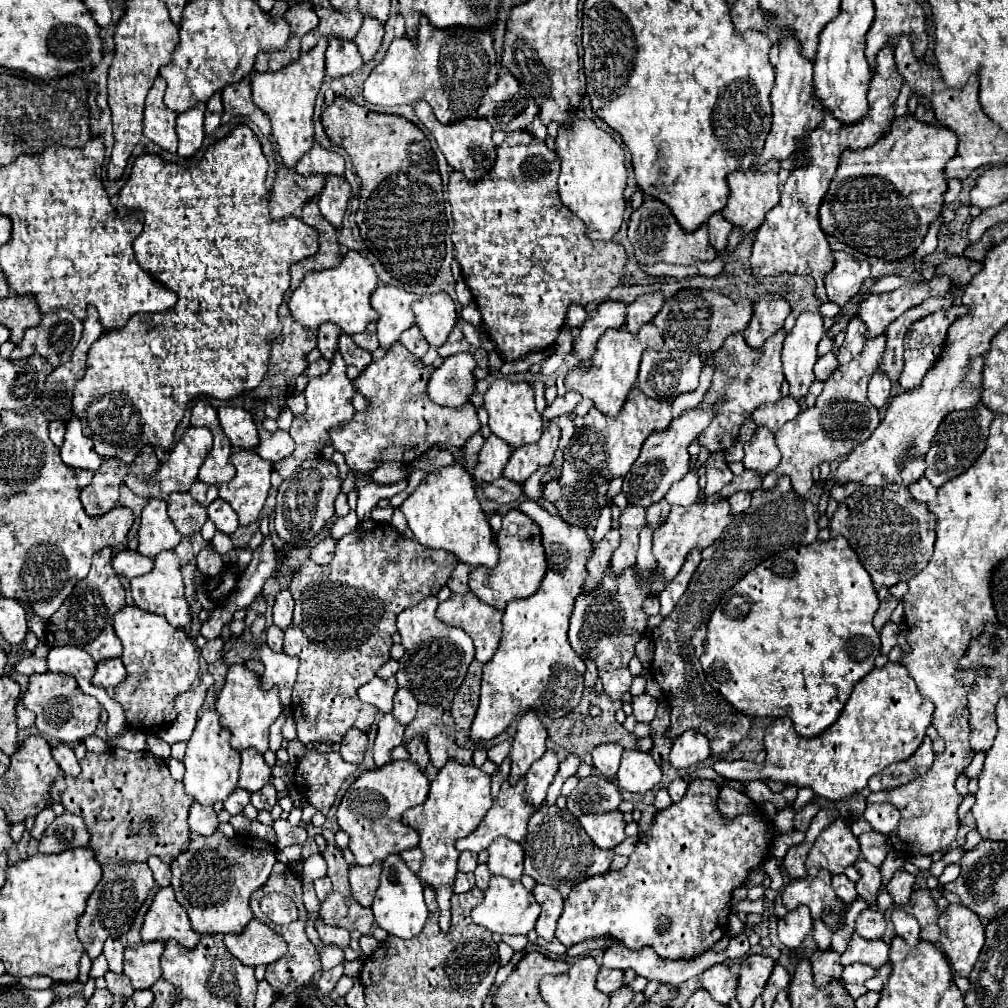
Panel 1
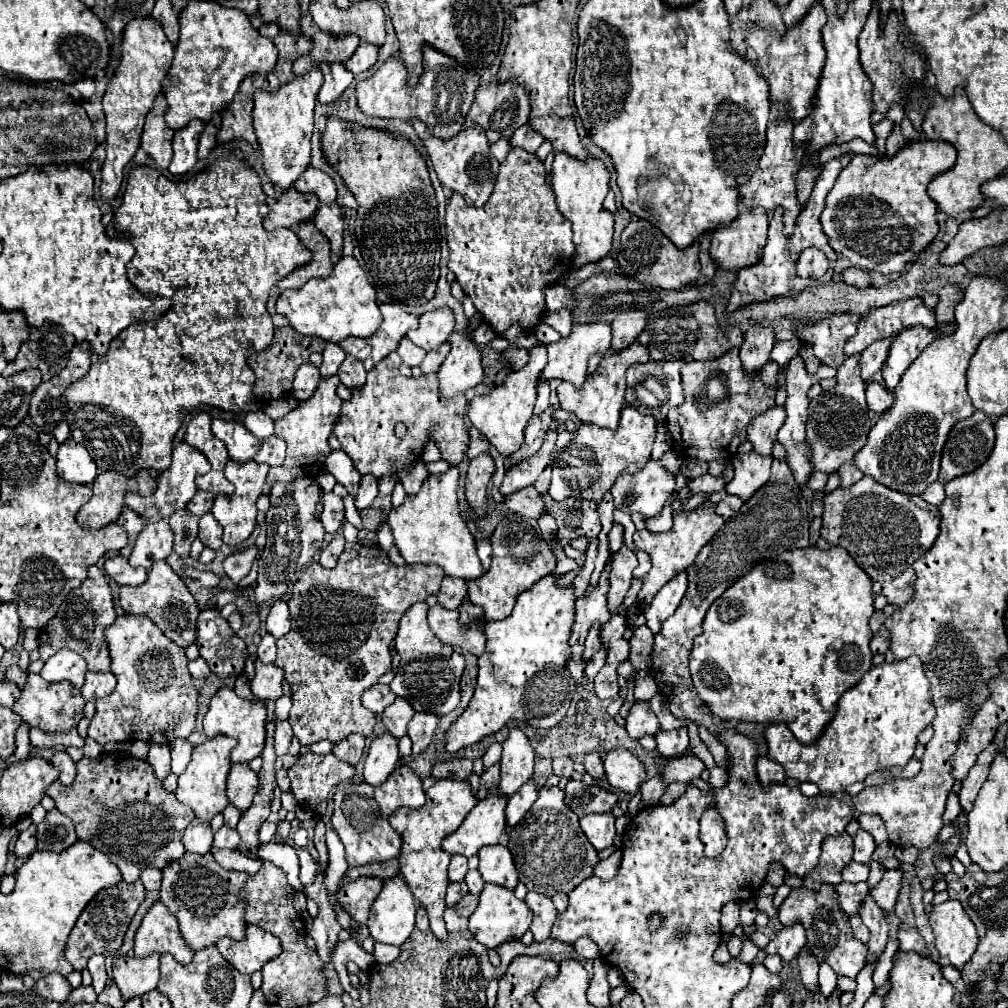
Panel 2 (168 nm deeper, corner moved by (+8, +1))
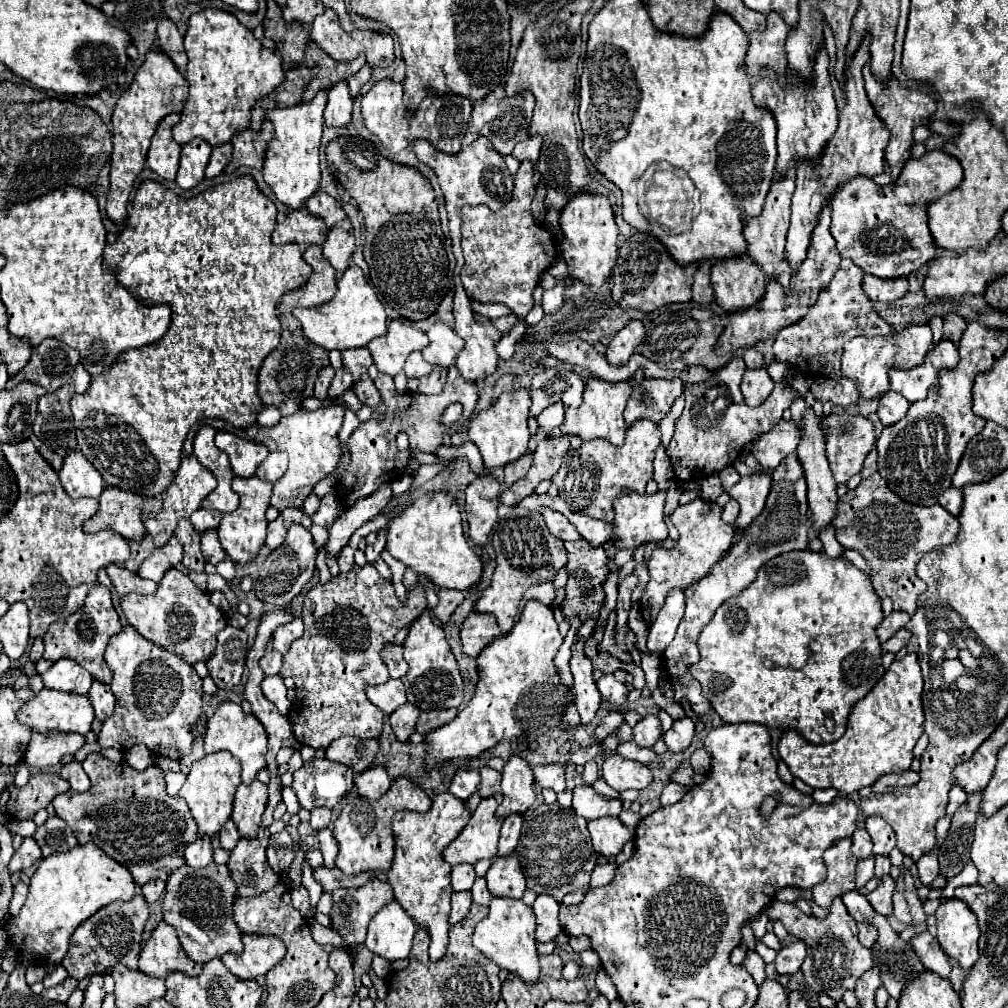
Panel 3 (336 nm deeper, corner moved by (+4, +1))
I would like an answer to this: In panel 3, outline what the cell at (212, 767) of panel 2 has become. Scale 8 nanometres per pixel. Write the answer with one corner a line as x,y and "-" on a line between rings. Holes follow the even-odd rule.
227,751
209,753
201,761
193,763
179,795
187,801
191,815
199,827
199,833
211,837
225,825
225,821
231,817
231,803
233,803
233,795
239,783
241,783
239,761

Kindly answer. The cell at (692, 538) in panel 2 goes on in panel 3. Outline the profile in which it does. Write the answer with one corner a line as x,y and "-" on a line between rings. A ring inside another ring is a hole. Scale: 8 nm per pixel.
695,499
689,505
677,507
671,515
673,525
679,531
679,541
675,543
675,547
671,549
655,549
649,561
649,583
647,589
641,597
641,613
643,619
647,623
651,623
659,609
663,607
665,595
675,589
687,589
691,583
695,583
697,579
703,579
703,575
707,575
707,571
711,569
711,565
715,561
719,561
719,555
723,555
723,551
731,545
733,539
733,527
723,523
721,519
721,507
713,501
705,501
705,499

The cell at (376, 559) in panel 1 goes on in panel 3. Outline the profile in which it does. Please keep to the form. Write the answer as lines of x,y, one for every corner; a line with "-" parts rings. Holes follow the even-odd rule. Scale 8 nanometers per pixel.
367,563
365,567
353,567
349,573
339,573
337,577
331,577
327,583
313,585
303,599
303,623
305,633
297,641
291,643
289,651
283,653
280,675
293,677
297,697
289,709
287,719
291,721
293,735
301,745
317,747
329,747
331,741
353,735
359,739
377,739
381,735
383,725
383,713
367,699
365,689
369,685
379,685
389,681
387,665
381,661
383,647
393,641
395,633
403,629
405,625
413,623
421,611
427,607
425,591
431,587
431,579
427,575
419,575
415,587
407,589
407,601
399,601
395,595
393,583
389,579
379,577
379,571
373,563

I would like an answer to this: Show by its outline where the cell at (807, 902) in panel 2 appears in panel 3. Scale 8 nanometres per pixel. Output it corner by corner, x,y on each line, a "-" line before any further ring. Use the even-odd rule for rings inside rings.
839,897
833,899
833,905
829,909
829,915
825,919
819,919
815,915
805,915
797,905
793,903
781,903
773,901
771,907
765,911
769,921
781,921
785,929
797,937
803,939
807,945
807,957
801,965
805,981
815,989
827,993
831,999
841,1001
841,995
847,989
855,989
855,981
859,975
867,969
871,969
873,959
871,959
871,949
863,947
857,939
857,923
855,919
847,913
847,907

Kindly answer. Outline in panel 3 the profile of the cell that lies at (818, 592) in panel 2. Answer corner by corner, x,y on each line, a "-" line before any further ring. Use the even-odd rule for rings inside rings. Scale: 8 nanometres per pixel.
813,551
783,553
783,555
767,561
759,569
757,579
749,587
745,587
739,595
729,597
715,611
711,623
701,631
701,635
697,639
701,659
699,659
699,663
695,663
691,667
691,673
701,683
703,695
709,699
711,707
719,713
719,717
725,723
759,723
765,727
769,725
769,727
781,727
781,729
789,727
789,729
799,731
811,743
833,743
845,733
847,715
849,715
853,703
857,703
861,697
865,697
869,693
869,689
873,687
873,683
877,683
879,677
885,673
885,669
881,665
881,643
877,643
877,633
875,633
875,627
881,619
883,619
881,599
875,595
871,577
865,571
843,561
841,557
829,559
823,553
813,553

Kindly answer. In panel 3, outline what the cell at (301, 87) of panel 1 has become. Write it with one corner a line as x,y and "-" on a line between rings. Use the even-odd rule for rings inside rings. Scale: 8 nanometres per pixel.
321,89
311,101
267,111
267,119
273,123
275,135
267,143
261,171
267,185
273,189
277,201
285,203
291,209
301,207
307,201
307,197
311,197
319,189
319,179
321,179
319,145
321,145
325,103
327,103
327,89

